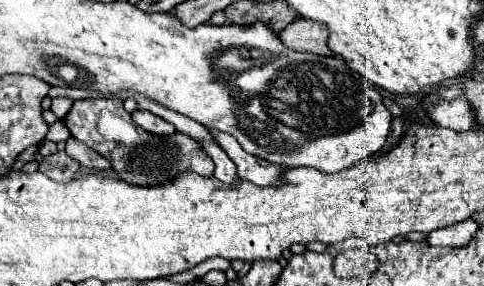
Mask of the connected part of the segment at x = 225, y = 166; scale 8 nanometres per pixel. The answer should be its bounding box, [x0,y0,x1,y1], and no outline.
[199,139,237,183]

